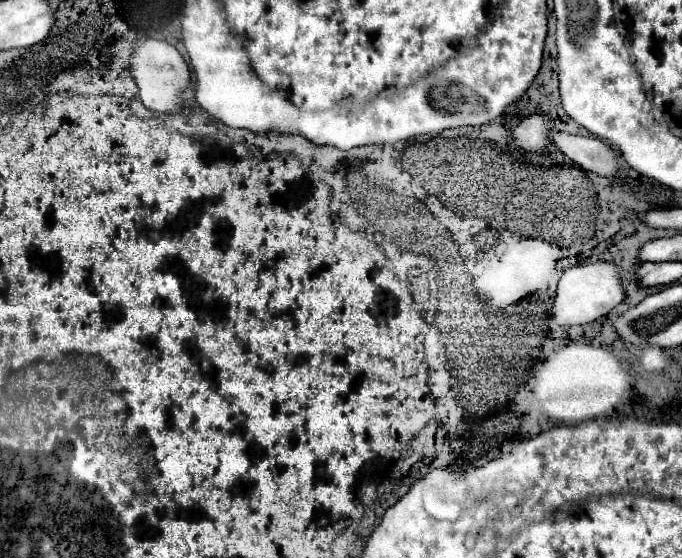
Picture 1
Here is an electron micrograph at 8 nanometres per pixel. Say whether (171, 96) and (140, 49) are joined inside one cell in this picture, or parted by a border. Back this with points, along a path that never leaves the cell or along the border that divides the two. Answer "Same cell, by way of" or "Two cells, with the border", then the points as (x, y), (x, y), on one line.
Same cell, by way of (155, 73)

